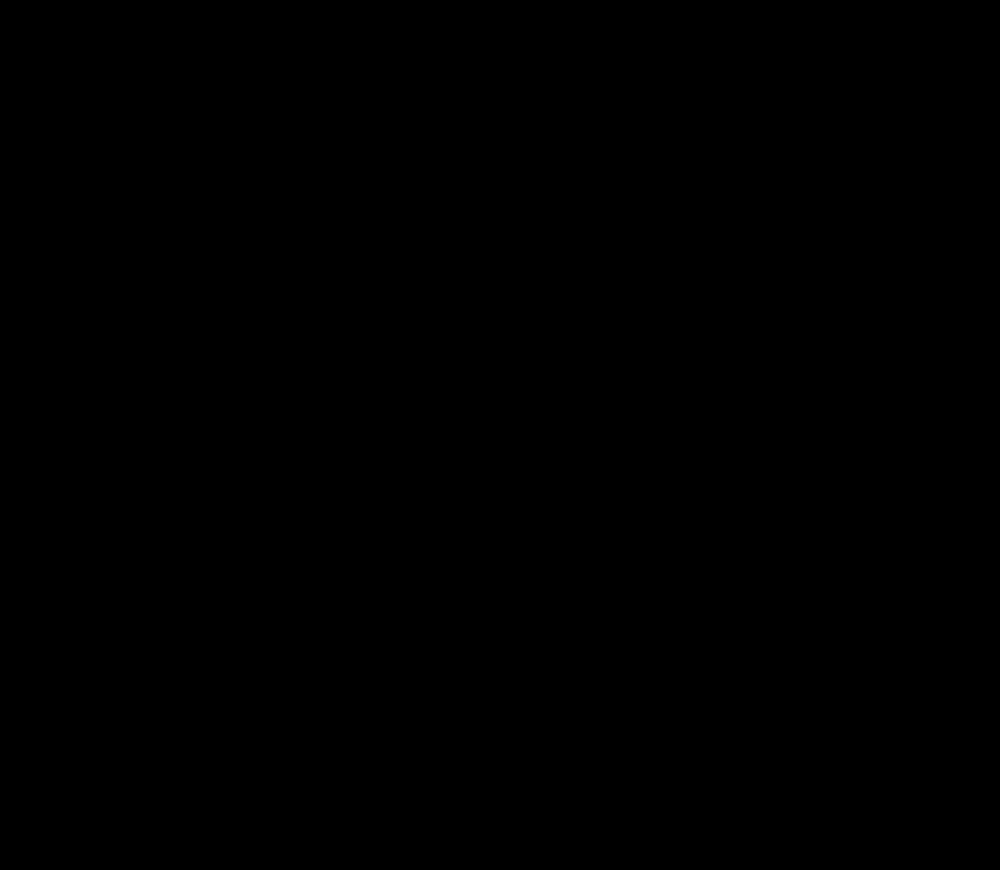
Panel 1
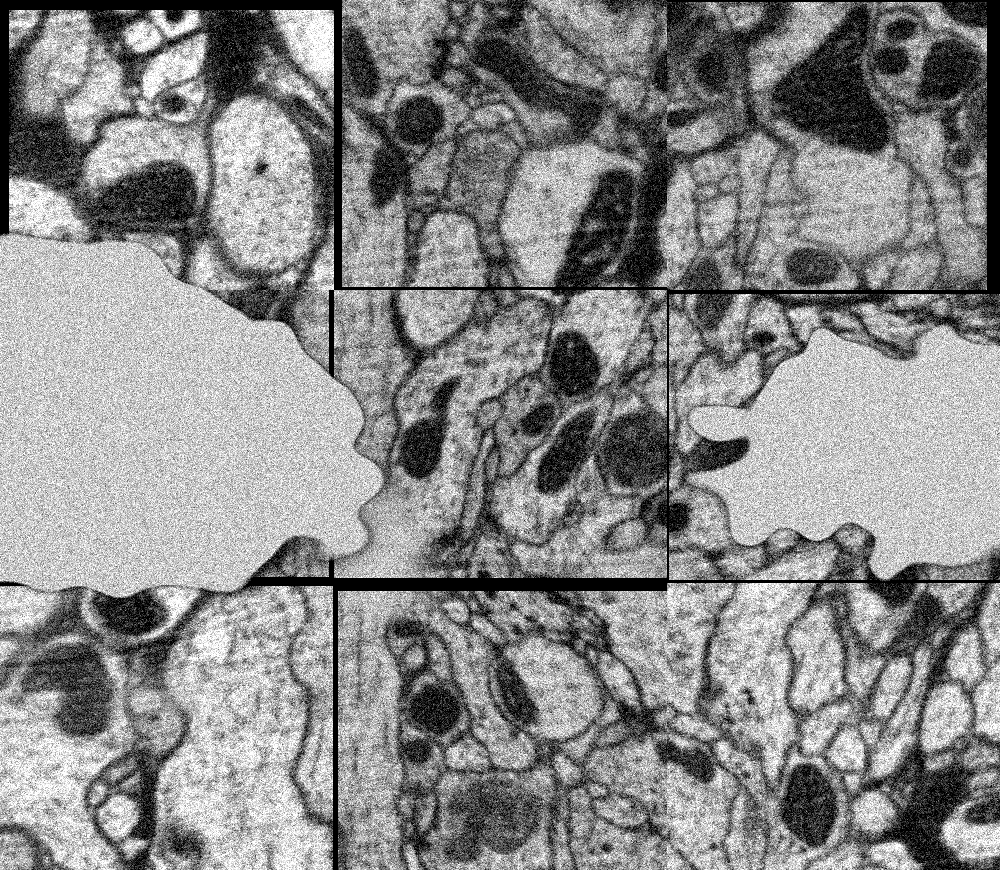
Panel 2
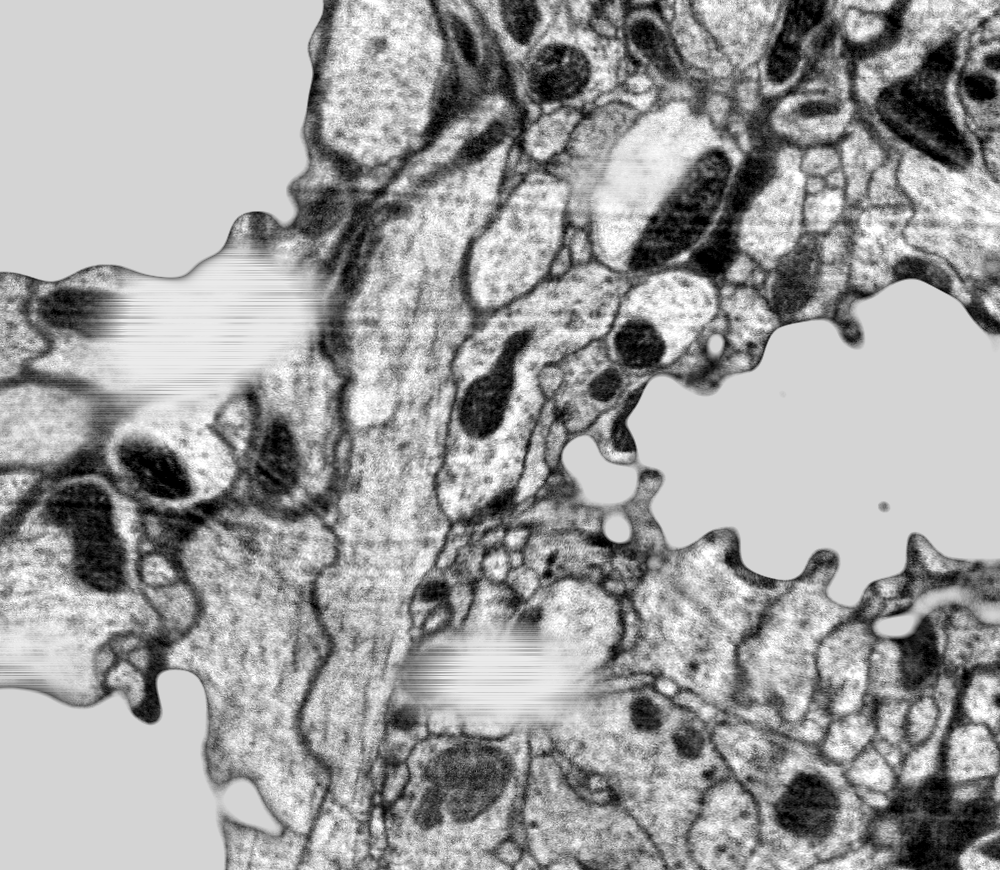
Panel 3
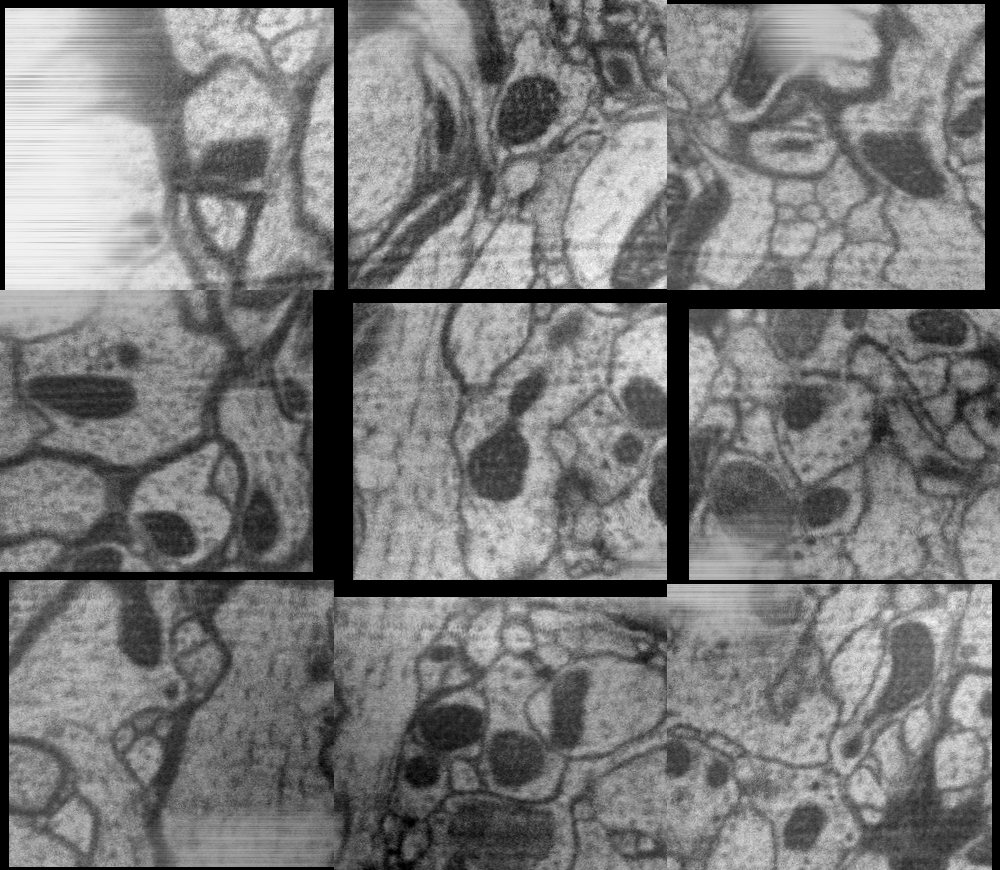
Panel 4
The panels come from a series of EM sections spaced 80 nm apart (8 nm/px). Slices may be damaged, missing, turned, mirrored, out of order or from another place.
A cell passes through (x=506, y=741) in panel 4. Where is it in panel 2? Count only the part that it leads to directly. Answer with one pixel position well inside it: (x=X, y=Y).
(x=510, y=747)

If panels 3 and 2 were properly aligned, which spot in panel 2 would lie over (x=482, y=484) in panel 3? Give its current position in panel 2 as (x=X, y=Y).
(x=425, y=522)

